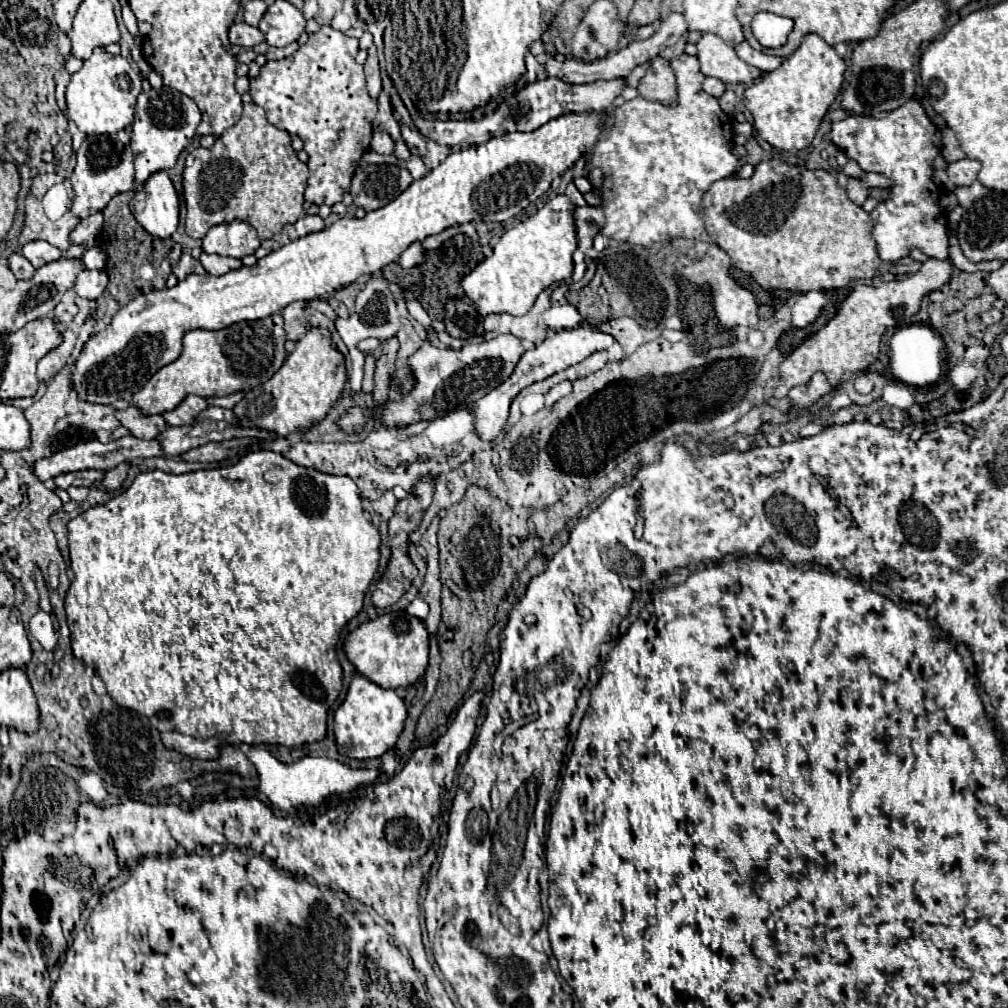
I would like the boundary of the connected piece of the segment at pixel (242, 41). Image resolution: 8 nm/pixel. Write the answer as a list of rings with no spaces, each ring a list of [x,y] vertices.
[[[234,23],[228,31],[228,39],[232,45],[240,47],[254,47],[264,41],[264,35],[260,33],[258,27],[252,27],[248,23]]]

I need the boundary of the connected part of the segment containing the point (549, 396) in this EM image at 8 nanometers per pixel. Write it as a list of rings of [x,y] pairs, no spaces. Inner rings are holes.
[[[562,381],[562,383],[554,385],[554,387],[546,393],[546,403],[544,403],[544,405],[546,405],[546,407],[554,405],[558,399],[566,397],[570,391],[572,391],[572,381]]]

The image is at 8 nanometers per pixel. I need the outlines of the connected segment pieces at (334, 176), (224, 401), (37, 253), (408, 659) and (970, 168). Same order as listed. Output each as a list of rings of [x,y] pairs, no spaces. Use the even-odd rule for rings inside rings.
[[[322,25],[320,31],[312,33],[308,41],[290,57],[282,61],[268,61],[260,75],[250,79],[250,97],[258,103],[272,125],[288,131],[290,135],[298,135],[304,141],[304,151],[310,155],[310,179],[306,183],[304,199],[318,206],[322,203],[332,207],[342,202],[342,195],[350,189],[350,179],[356,169],[356,161],[362,153],[370,149],[372,139],[372,121],[376,117],[376,101],[366,93],[366,81],[362,67],[354,61],[358,53],[358,39],[346,37],[342,31]]]
[[[236,392],[224,397],[208,397],[206,401],[209,406],[219,406],[219,407],[234,407],[238,402],[244,397],[244,392]]]
[[[30,241],[26,243],[20,253],[38,269],[50,261],[56,261],[58,257],[62,257],[62,251],[56,249],[54,245],[50,245],[48,241]]]
[[[404,611],[384,613],[358,625],[344,641],[344,653],[360,675],[384,689],[410,687],[428,667],[428,631],[418,617]]]
[[[960,159],[948,165],[948,179],[954,185],[972,185],[982,163],[976,159]]]

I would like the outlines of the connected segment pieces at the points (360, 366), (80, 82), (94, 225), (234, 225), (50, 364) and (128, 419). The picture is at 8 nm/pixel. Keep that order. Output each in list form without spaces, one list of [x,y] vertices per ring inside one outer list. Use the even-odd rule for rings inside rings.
[[[382,271],[374,273],[366,281],[364,289],[356,295],[356,313],[350,319],[338,317],[338,321],[336,321],[336,331],[342,337],[344,345],[348,347],[350,359],[352,359],[352,375],[350,375],[350,387],[352,387],[352,391],[358,391],[362,387],[362,375],[364,375],[364,355],[362,355],[362,351],[356,349],[358,341],[368,339],[368,337],[376,337],[380,341],[390,339],[390,337],[394,337],[398,333],[400,325],[402,323],[400,323],[400,315],[398,315],[398,309],[396,309],[394,295],[390,291],[390,283],[386,281],[386,277],[384,277]]]
[[[96,47],[90,59],[84,61],[82,69],[76,71],[70,79],[70,85],[66,89],[68,117],[86,135],[116,133],[120,129],[126,129],[134,121],[134,105],[140,91],[142,81],[128,59],[124,59],[122,55],[112,55],[104,47]]]
[[[98,211],[98,213],[92,213],[90,217],[82,219],[74,233],[70,235],[72,237],[72,243],[84,243],[86,247],[94,247],[96,245],[96,239],[102,231],[102,221],[104,221],[104,215]]]
[[[232,221],[212,227],[202,239],[202,251],[242,259],[260,247],[256,229],[244,221]]]
[[[62,331],[62,335],[64,335],[64,343],[58,349],[50,351],[46,357],[42,357],[38,361],[38,379],[42,383],[48,383],[52,379],[52,375],[56,375],[56,373],[62,371],[62,367],[66,365],[68,357],[70,357],[70,353],[74,349],[76,335],[72,331]]]
[[[128,405],[126,409],[116,409],[114,415],[134,437],[142,437],[142,439],[156,437],[166,427],[162,415],[144,415],[134,405]]]

